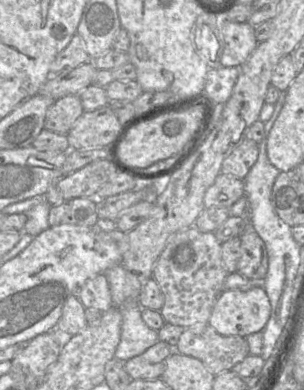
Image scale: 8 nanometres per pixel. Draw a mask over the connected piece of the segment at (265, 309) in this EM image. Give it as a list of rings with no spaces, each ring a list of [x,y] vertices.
[[[263,287],[224,290],[218,296],[208,324],[221,335],[246,337],[262,331],[271,314],[271,304]]]

